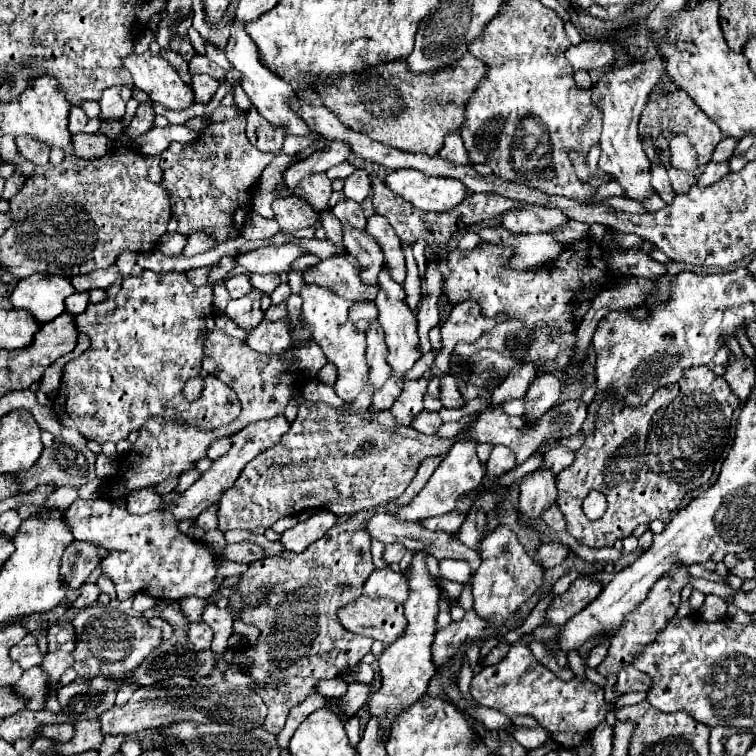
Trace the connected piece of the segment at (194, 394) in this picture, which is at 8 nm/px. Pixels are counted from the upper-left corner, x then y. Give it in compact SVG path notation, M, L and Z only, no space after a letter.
M200 375L188 379L184 387L184 399L189 402L196 401L202 395L202 389L204 389L204 379Z

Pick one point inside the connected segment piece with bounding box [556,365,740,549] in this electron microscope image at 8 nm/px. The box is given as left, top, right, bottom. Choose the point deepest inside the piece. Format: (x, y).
(645, 460)

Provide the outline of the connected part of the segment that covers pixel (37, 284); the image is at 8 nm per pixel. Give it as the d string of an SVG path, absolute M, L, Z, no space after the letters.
M30 275L16 283L10 301L16 309L30 311L38 323L48 323L64 311L64 299L72 293L68 277Z

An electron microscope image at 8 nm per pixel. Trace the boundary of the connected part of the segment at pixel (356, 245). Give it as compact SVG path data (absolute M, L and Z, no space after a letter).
M344 227L344 245L346 245L346 251L356 257L358 265L362 265L362 269L360 269L360 279L362 279L366 285L376 285L376 283L378 283L378 273L380 273L382 263L384 263L384 255L382 255L382 251L380 251L380 245L378 245L368 233L360 235L360 231L356 231L356 229L352 229L352 227Z

